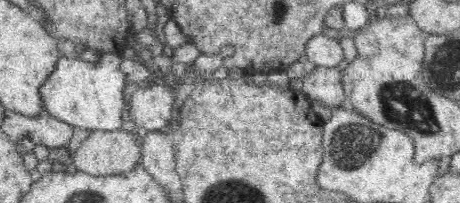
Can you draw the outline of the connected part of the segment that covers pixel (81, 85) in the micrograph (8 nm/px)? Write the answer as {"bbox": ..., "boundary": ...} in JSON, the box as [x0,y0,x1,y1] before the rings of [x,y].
{"bbox":[40,53,132,131],"boundary":[[[108,53],[95,62],[64,56],[56,62],[56,68],[40,88],[42,107],[52,115],[73,127],[88,131],[114,131],[122,126],[122,114],[126,112],[128,92],[132,86],[126,82],[126,74],[120,69],[122,55]]]}

